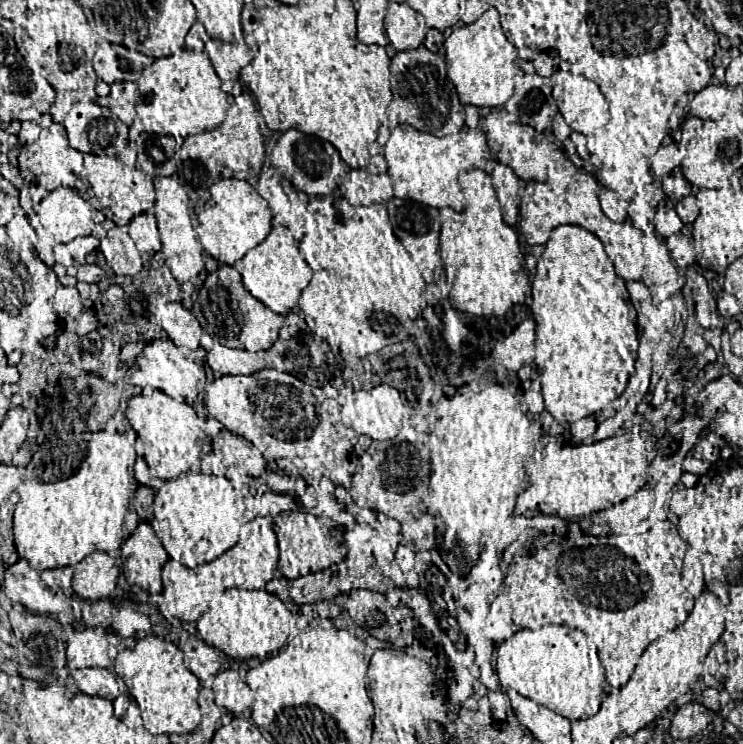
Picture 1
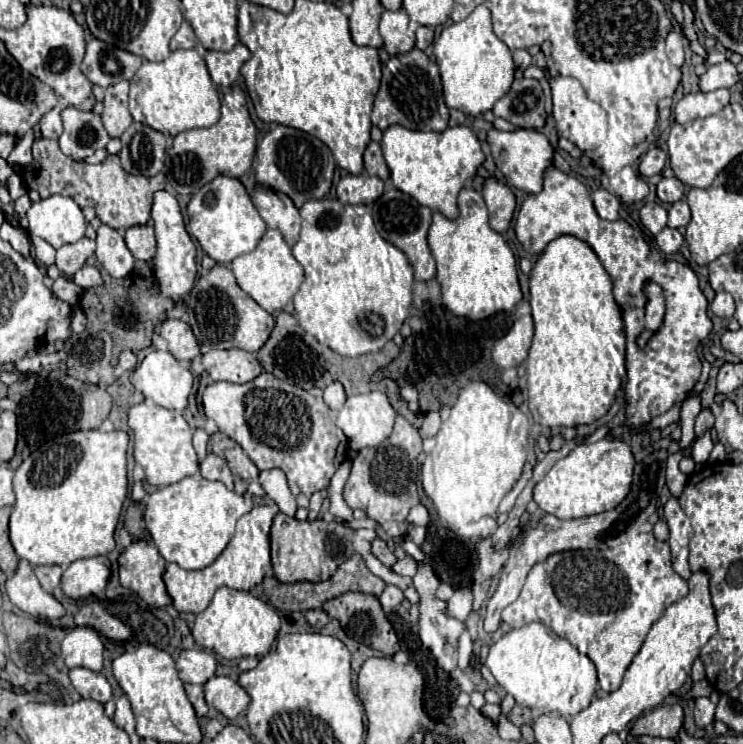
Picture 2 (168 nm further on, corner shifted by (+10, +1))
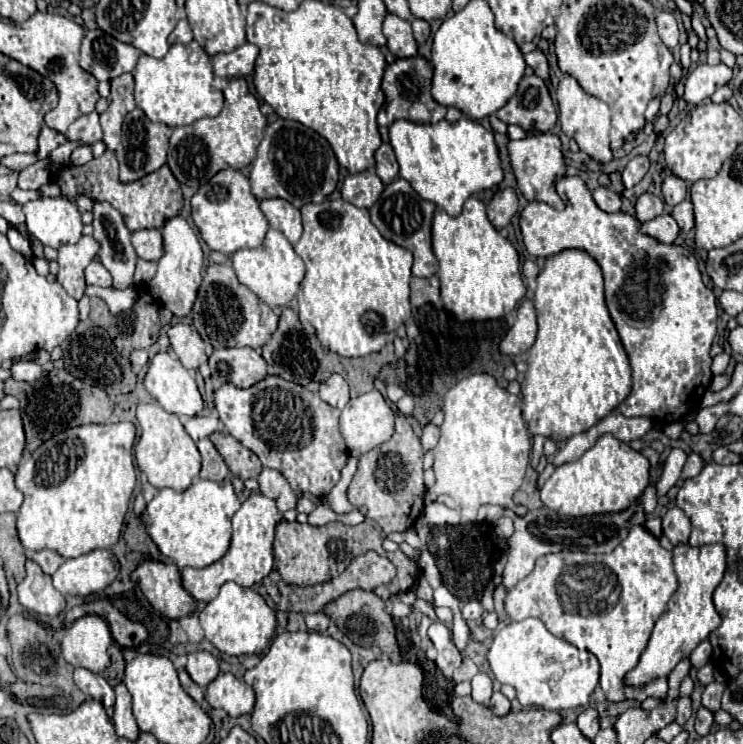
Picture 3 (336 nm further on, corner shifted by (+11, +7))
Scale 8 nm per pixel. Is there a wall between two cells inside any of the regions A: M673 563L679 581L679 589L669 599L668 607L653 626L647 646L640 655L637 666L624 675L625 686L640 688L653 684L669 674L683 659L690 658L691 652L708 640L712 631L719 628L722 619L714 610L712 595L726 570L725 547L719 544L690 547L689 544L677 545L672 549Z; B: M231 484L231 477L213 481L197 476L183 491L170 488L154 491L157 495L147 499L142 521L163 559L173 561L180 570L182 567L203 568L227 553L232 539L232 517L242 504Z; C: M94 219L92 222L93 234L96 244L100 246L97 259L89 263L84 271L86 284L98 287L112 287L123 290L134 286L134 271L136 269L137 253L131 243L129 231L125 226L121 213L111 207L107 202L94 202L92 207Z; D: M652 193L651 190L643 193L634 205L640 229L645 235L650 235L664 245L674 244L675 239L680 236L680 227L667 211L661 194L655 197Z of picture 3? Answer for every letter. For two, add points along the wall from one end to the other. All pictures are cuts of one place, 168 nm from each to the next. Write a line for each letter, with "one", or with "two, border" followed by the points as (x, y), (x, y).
A: one
B: one
C: two, border (96, 259), (110, 275), (112, 285)
D: two, border (667, 211), (653, 218), (640, 224)

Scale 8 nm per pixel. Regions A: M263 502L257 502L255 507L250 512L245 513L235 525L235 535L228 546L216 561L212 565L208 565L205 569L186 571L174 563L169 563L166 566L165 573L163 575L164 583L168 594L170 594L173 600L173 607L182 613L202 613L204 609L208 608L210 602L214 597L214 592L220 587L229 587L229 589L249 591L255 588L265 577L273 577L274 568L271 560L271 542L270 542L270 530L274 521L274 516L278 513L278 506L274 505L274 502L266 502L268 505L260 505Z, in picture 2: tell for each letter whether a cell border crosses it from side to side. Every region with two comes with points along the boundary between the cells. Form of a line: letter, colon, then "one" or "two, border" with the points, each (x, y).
A: one

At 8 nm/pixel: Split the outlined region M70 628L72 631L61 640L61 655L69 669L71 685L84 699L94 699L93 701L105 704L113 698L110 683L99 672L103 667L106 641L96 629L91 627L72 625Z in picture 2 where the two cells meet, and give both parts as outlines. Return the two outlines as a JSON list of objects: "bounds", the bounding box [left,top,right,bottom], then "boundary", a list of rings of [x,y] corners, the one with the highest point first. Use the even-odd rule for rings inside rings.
[{"bounds":[61,625,105,671],"boundary":[[[72,625],[70,628],[72,631],[61,640],[61,655],[66,667],[101,671],[105,658],[105,639],[91,627]]]},{"bounds":[69,667,113,704],"boundary":[[[84,667],[69,669],[71,685],[84,699],[94,699],[105,704],[113,698],[112,688],[108,680],[100,672],[94,672]]]}]

